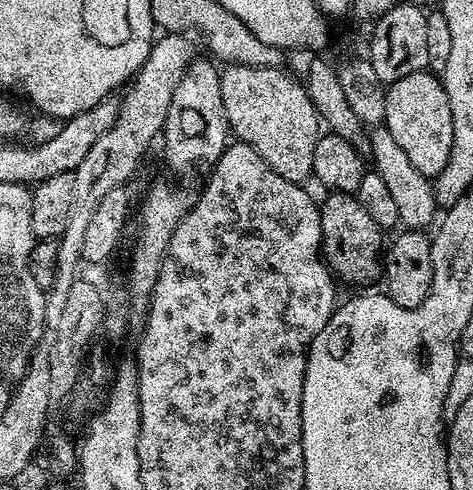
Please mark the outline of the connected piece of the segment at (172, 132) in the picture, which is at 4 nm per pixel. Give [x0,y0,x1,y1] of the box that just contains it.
[163,59,231,172]

